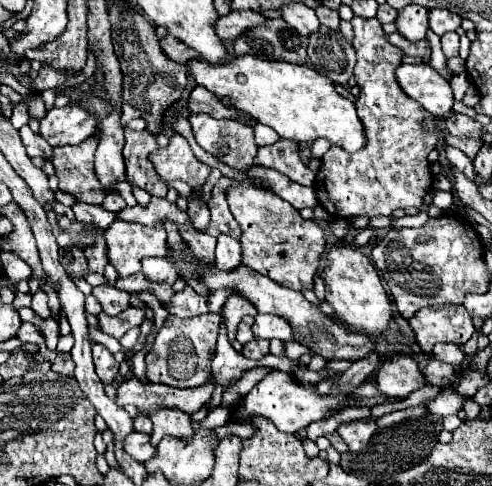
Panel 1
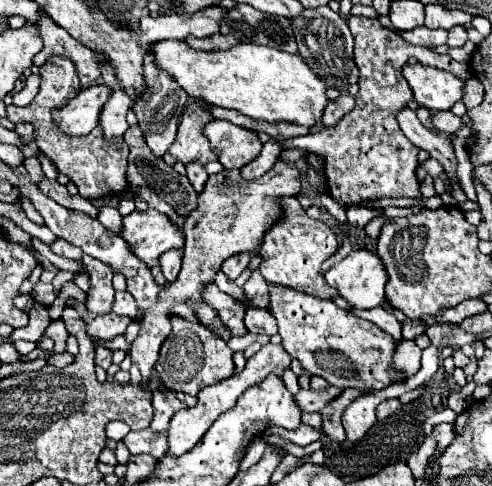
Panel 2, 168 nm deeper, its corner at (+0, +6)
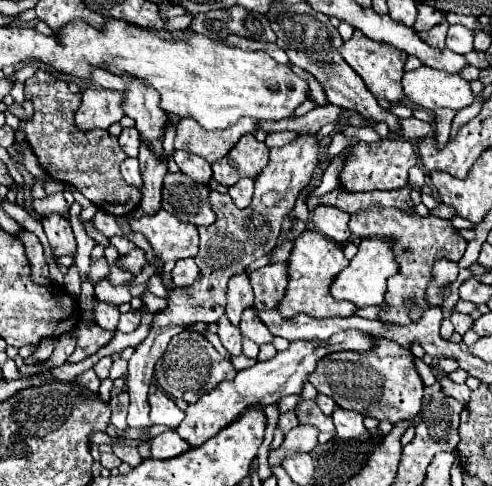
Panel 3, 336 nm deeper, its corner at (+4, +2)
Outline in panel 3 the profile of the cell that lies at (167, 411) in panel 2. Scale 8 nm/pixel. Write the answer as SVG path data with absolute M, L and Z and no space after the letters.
M159 387L149 393L149 405L151 405L151 423L153 425L177 427L185 417L185 413L175 405L175 401L169 399Z

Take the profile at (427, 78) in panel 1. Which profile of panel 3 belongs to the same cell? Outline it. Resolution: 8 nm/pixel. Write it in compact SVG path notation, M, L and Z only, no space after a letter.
M429 67L407 71L403 75L403 91L413 103L427 111L441 107L459 111L473 103L471 87L463 77Z

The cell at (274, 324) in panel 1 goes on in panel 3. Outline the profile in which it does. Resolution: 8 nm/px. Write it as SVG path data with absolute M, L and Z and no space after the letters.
M245 311L243 313L241 323L239 323L239 329L241 329L241 335L243 337L251 339L257 345L263 345L263 343L271 343L273 341L273 333L265 327L265 323L253 311Z

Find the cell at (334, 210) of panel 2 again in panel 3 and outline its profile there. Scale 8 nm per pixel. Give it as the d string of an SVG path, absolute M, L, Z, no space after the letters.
M373 207L371 211L355 213L349 219L349 231L353 237L389 237L393 241L393 255L397 257L399 271L395 277L389 279L385 301L387 305L401 305L401 301L409 301L409 299L417 301L417 309L413 309L413 323L417 323L423 317L423 309L429 307L425 305L425 289L433 279L431 273L433 261L439 261L441 257L449 261L459 261L467 247L467 241L451 225L451 219L439 219L433 215L421 217L417 213L409 215L399 209Z

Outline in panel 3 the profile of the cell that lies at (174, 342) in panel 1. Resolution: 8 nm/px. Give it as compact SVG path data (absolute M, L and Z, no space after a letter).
M183 331L175 335L163 353L163 357L155 365L155 379L161 385L161 389L171 399L183 399L187 403L195 403L201 395L205 395L209 389L219 385L225 379L235 377L235 367L229 359L217 353L217 349L197 331Z

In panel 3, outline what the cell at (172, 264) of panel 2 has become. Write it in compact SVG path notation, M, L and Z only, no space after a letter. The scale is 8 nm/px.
M193 259L175 261L175 267L173 267L173 271L171 271L171 281L173 281L175 287L191 285L197 277L199 277L199 271L197 271L197 265L195 265Z

